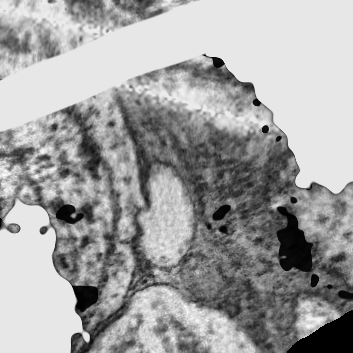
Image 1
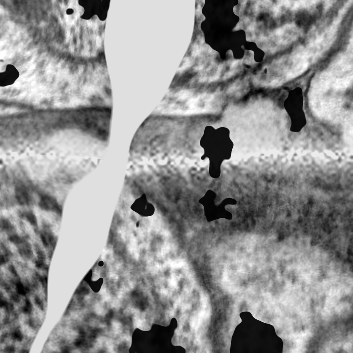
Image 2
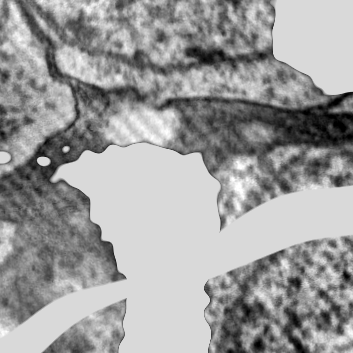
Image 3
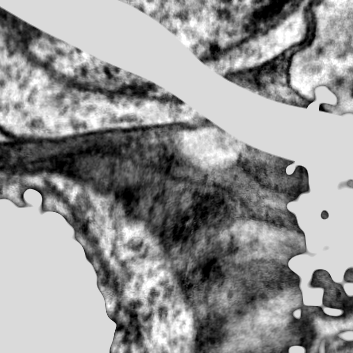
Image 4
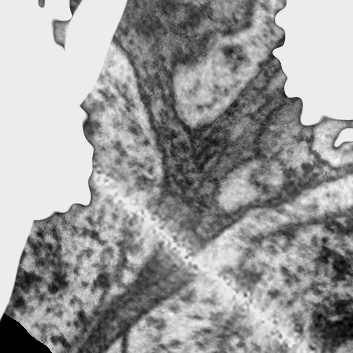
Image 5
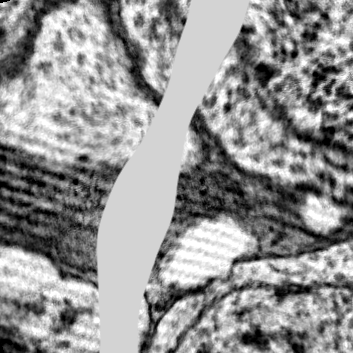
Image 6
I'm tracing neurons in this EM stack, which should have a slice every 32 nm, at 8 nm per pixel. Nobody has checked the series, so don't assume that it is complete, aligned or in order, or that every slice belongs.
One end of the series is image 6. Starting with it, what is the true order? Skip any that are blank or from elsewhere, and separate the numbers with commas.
6, 2, 1, 3, 4, 5

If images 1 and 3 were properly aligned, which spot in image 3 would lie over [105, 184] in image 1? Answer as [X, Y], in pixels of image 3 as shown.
[179, 60]

